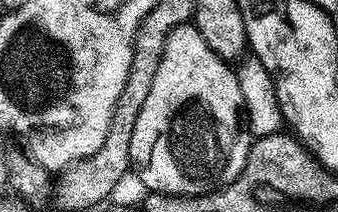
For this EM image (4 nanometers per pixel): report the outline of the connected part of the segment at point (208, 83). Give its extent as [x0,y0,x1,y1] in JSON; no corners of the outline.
[131,22,253,196]

